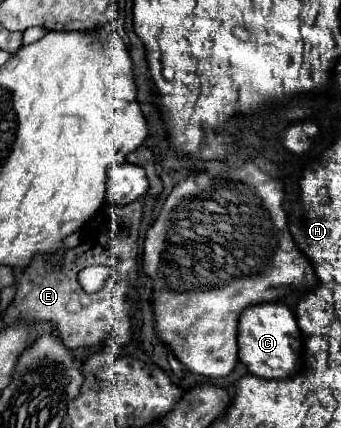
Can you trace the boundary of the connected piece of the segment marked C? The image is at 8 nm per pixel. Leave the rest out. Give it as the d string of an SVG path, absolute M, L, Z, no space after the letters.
M266 302L246 308L238 320L238 346L240 360L252 374L260 378L288 378L300 370L302 334L292 310L286 304Z

